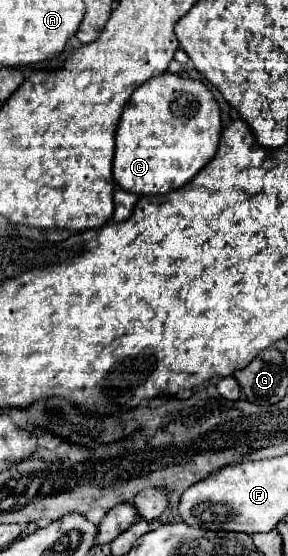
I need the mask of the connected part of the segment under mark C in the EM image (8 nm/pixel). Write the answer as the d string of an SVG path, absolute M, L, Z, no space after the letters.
M168 71L148 79L132 93L118 121L114 181L134 195L166 195L184 187L216 155L220 127L220 107L202 81Z

